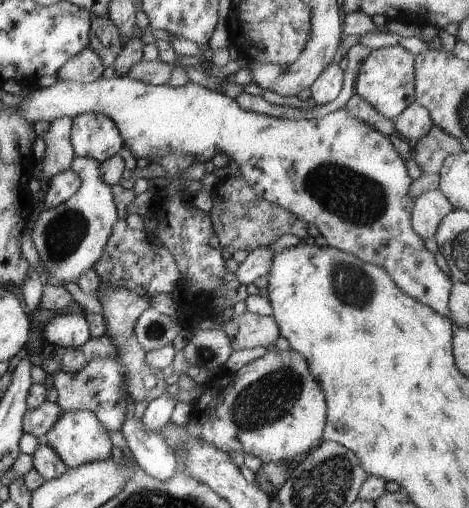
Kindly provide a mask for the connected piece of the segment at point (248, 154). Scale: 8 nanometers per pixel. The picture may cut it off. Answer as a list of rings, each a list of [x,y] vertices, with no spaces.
[[[117,75],[107,79],[99,77],[85,84],[57,80],[46,89],[34,87],[16,109],[33,126],[39,120],[73,119],[85,113],[106,116],[115,123],[124,144],[136,159],[145,158],[150,163],[154,151],[161,157],[169,152],[189,155],[203,163],[217,153],[223,153],[237,162],[241,176],[267,203],[278,204],[307,224],[314,224],[329,247],[348,252],[364,263],[384,268],[407,296],[443,316],[450,316],[448,300],[453,282],[440,270],[434,254],[412,229],[414,199],[410,196],[412,180],[407,173],[406,161],[393,149],[388,136],[352,117],[345,109],[316,119],[284,119],[243,110],[235,99],[195,83],[188,82],[182,87],[150,85]]]

